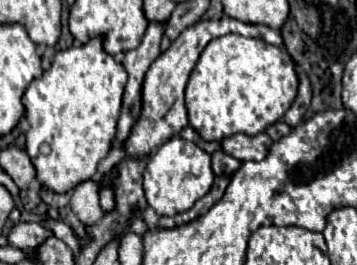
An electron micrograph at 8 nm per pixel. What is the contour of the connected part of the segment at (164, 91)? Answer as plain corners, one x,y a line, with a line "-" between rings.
224,16
222,20
202,20
192,26
188,26
178,40
172,42
172,46
162,52
148,68
144,82
142,82
142,118
134,124
134,130
130,130
122,150
130,158
150,158
158,146
162,146
166,140
172,136
178,136
184,126
188,126
188,112
184,106
184,88
188,82
188,76
192,68
196,66
200,52
206,48
206,44
218,36
224,34
242,34
242,36
252,36
252,38
262,38
264,42
270,42
272,46
284,46
280,32
268,28
268,26
254,26
254,24
242,24
234,18

